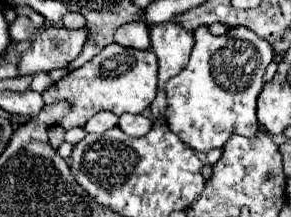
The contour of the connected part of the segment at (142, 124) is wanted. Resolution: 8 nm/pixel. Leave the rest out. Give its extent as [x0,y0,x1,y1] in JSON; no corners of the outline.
[119,113,153,137]

